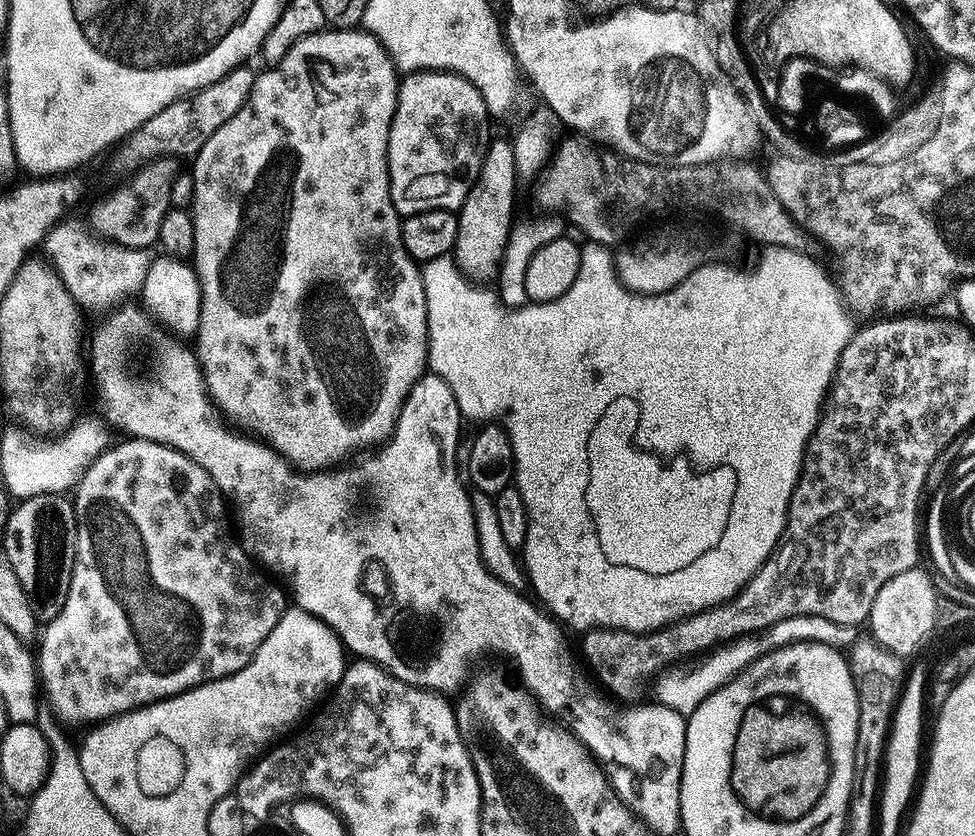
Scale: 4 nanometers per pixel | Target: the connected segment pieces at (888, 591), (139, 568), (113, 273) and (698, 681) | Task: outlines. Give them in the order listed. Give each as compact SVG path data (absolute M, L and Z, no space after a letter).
M917 566L902 574L894 574L882 590L878 590L878 598L874 598L874 606L866 621L871 639L887 652L901 658L909 658L921 650L927 635L935 629L935 602L938 590L932 585L932 580Z
M124 438L121 441L121 444L113 443L108 447L85 470L75 489L76 561L70 578L70 590L66 594L66 606L62 606L58 618L49 620L43 625L38 636L38 641L40 640L38 676L42 681L43 691L44 688L48 691L47 703L64 722L111 720L113 716L120 716L137 707L138 702L167 700L168 697L177 696L180 692L189 692L191 688L197 688L207 680L220 680L224 676L232 676L251 662L258 646L262 646L266 634L270 634L270 630L278 626L286 607L285 589L257 567L252 557L245 552L243 544L234 535L226 501L220 495L218 486L210 478L210 474L186 454L165 444L131 438Z
M65 218L55 224L42 241L42 249L48 255L47 263L58 274L73 301L88 306L115 305L129 297L126 295L130 292L139 293L146 282L146 270L152 265L153 253L147 248L123 248L120 244L102 246L100 237L90 234L81 224Z
M795 616L794 618L783 619L782 622L765 629L759 636L753 634L741 637L739 640L729 641L728 644L709 653L704 658L706 660L691 671L672 672L676 670L670 670L663 673L656 684L656 687L658 686L656 690L657 701L676 713L689 716L706 698L735 679L740 672L749 668L760 657L778 648L798 643L818 643L839 650L846 650L854 646L858 638L858 634L855 632L857 632L855 629L841 628L839 625L832 624L817 616Z

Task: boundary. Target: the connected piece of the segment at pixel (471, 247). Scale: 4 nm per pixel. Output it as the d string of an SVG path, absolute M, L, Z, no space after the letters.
M489 139L488 149L482 158L482 170L478 170L478 178L466 202L458 210L458 238L454 259L460 271L474 282L492 282L497 279L508 238L514 227L512 207L516 204L516 184L518 177L511 139Z

